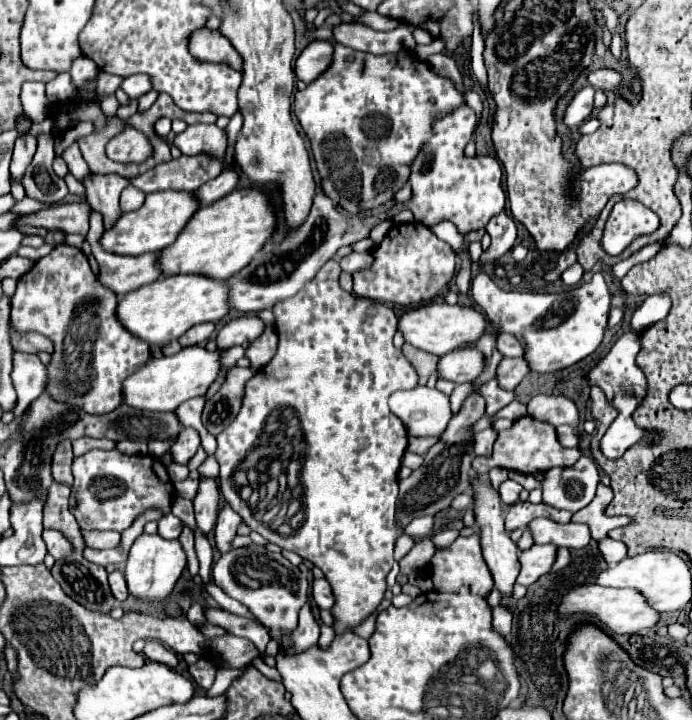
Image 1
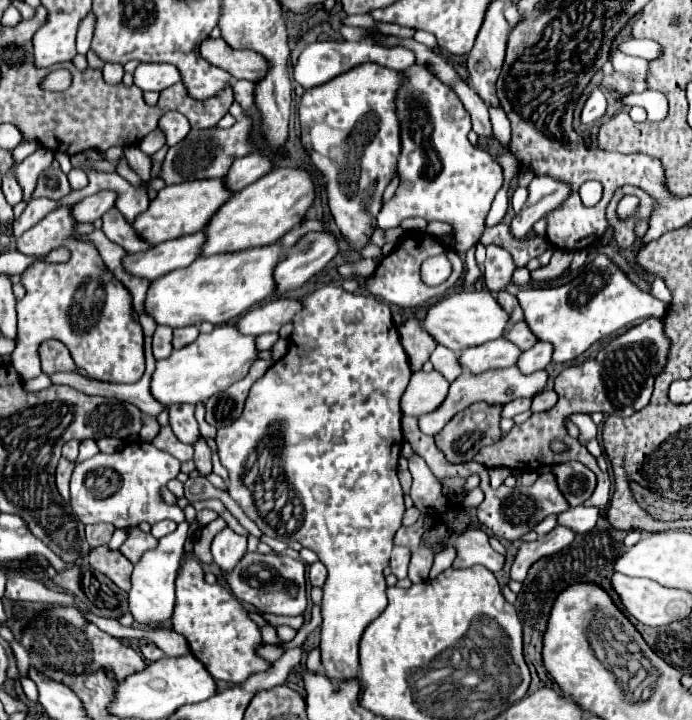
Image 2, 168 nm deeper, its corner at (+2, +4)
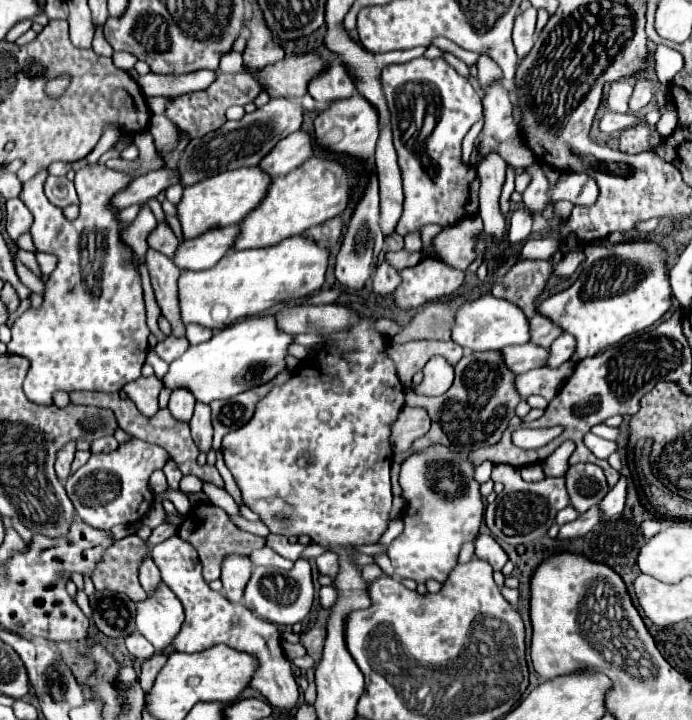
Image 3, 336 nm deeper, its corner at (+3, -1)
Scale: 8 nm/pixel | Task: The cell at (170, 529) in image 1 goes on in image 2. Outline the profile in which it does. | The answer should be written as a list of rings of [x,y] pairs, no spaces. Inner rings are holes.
[[[161,520],[161,522],[153,524],[153,536],[155,536],[155,538],[163,538],[163,536],[171,534],[175,528],[177,528],[177,524],[175,524],[175,522],[169,522],[169,520]]]

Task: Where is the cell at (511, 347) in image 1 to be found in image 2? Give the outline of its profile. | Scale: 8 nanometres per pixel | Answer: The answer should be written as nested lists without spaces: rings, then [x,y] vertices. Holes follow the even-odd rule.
[[[525,320],[517,322],[517,324],[509,330],[507,338],[509,338],[513,344],[517,344],[521,350],[527,350],[527,348],[535,346],[535,342],[537,342],[537,336],[529,330],[529,326],[527,326]]]

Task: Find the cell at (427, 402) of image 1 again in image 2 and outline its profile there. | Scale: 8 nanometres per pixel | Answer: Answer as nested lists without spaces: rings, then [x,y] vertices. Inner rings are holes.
[[[437,370],[413,372],[407,390],[401,398],[401,410],[409,416],[433,412],[447,396],[449,382]]]

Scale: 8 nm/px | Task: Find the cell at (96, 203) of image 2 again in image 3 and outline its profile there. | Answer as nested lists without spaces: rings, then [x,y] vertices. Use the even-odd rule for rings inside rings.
[[[164,167],[160,171],[152,171],[142,177],[136,177],[136,179],[132,179],[132,183],[128,183],[128,187],[124,187],[122,191],[118,191],[112,197],[110,209],[118,213],[130,205],[144,203],[146,199],[156,197],[162,189],[166,189],[168,185],[174,185],[174,183],[178,183],[178,175],[176,175],[176,171],[170,171],[168,167]]]

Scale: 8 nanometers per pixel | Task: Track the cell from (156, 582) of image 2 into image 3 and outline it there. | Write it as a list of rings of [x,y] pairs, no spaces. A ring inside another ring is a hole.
[[[158,583],[156,591],[144,601],[136,603],[136,629],[154,645],[154,649],[164,651],[172,645],[176,631],[184,623],[184,609],[174,591]]]

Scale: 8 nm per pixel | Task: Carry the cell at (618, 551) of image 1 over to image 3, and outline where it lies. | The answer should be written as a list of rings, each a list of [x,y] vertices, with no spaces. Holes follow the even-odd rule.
[[[650,519],[650,521],[644,521],[642,525],[640,525],[640,533],[646,537],[646,539],[650,539],[652,535],[656,535],[658,531],[660,531],[660,519]]]

